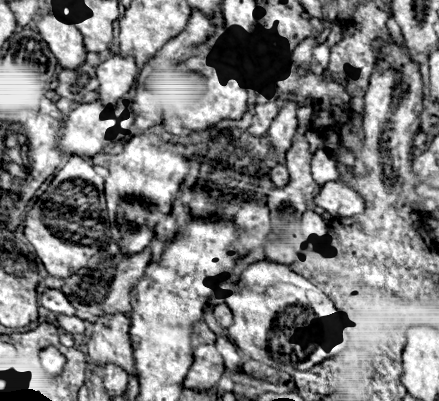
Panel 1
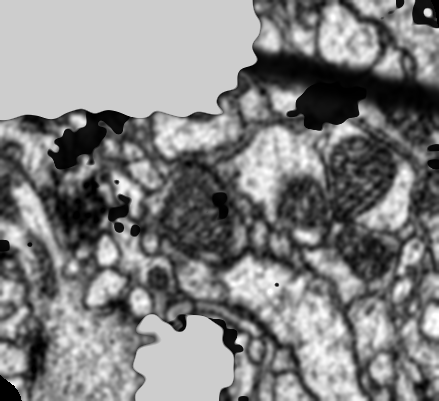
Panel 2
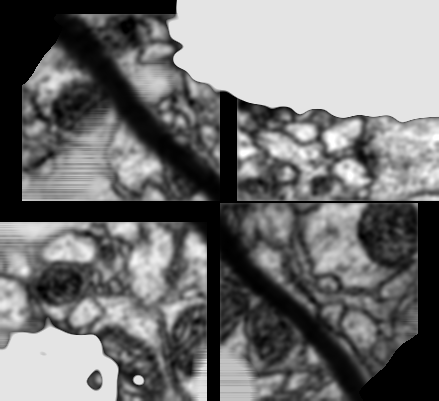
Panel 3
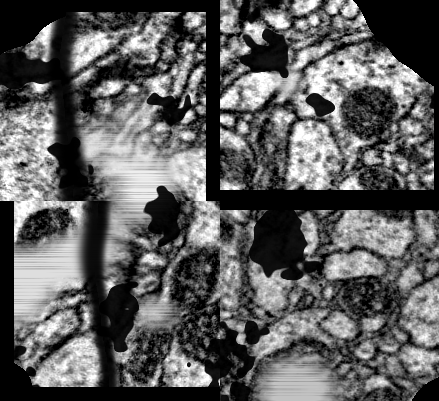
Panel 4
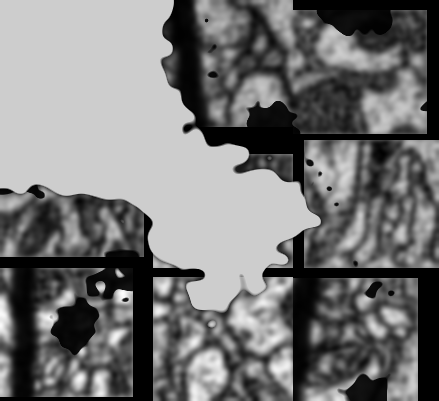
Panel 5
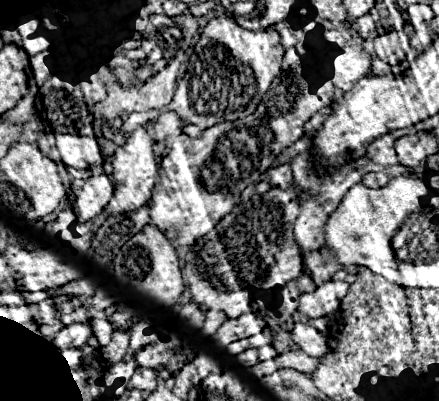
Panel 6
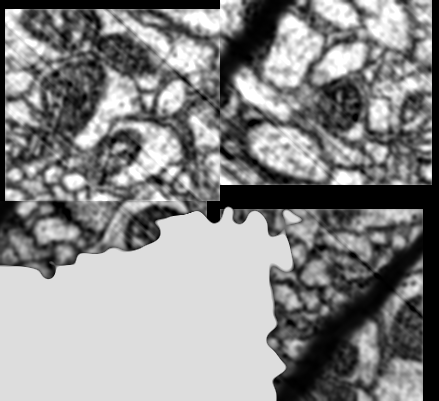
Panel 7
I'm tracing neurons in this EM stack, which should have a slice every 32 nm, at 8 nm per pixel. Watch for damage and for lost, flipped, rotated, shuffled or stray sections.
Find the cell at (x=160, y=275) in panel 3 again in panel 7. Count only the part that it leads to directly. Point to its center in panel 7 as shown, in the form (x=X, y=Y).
(x=385, y=17)

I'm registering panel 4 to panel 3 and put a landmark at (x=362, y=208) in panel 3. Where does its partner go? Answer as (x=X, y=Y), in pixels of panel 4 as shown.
(x=73, y=217)

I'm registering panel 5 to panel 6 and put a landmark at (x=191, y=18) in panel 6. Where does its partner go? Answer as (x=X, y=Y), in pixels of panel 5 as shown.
(x=341, y=312)

